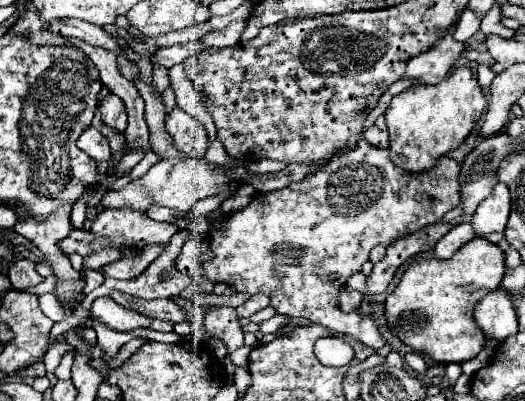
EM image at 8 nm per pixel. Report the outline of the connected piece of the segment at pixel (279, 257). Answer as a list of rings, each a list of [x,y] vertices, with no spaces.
[[[361,139],[361,141],[357,143],[355,149],[347,151],[345,155],[335,155],[335,157],[329,159],[327,165],[323,165],[321,169],[317,169],[315,173],[305,175],[305,179],[301,179],[301,181],[297,181],[297,183],[291,183],[291,185],[287,185],[287,187],[283,187],[283,189],[277,189],[277,191],[261,193],[261,195],[253,197],[253,201],[251,201],[245,209],[235,211],[235,213],[229,213],[229,215],[223,215],[223,221],[219,223],[219,227],[211,227],[211,231],[209,231],[209,249],[211,249],[211,253],[213,253],[213,259],[209,259],[209,261],[203,263],[203,275],[205,275],[211,283],[223,281],[223,283],[235,287],[237,291],[247,291],[247,293],[249,293],[249,291],[257,291],[257,293],[263,293],[263,295],[267,295],[267,297],[271,299],[269,305],[271,305],[277,313],[285,313],[285,315],[289,315],[289,317],[307,317],[309,321],[319,323],[319,325],[331,329],[331,331],[335,331],[335,333],[353,337],[353,339],[361,341],[361,343],[367,345],[367,347],[379,349],[379,347],[385,345],[385,341],[383,341],[383,337],[379,335],[375,321],[373,321],[371,317],[367,317],[367,315],[357,313],[357,311],[343,313],[343,311],[337,307],[337,291],[346,284],[345,279],[347,279],[349,275],[361,271],[361,265],[369,259],[369,251],[371,251],[377,243],[383,243],[383,245],[387,247],[387,245],[389,245],[391,241],[395,241],[397,237],[401,237],[401,235],[405,235],[405,233],[419,231],[419,229],[423,229],[423,227],[427,227],[427,225],[433,225],[433,223],[437,223],[447,211],[455,209],[455,207],[459,205],[459,169],[461,169],[461,167],[459,167],[457,161],[453,161],[453,159],[449,159],[449,157],[441,157],[439,163],[437,163],[433,169],[427,169],[427,171],[421,171],[421,173],[409,173],[409,171],[405,171],[405,169],[401,169],[401,167],[397,167],[397,165],[391,163],[391,159],[389,159],[389,149],[377,149],[377,147],[373,147],[373,145],[369,147],[369,143],[367,143],[365,139]]]

